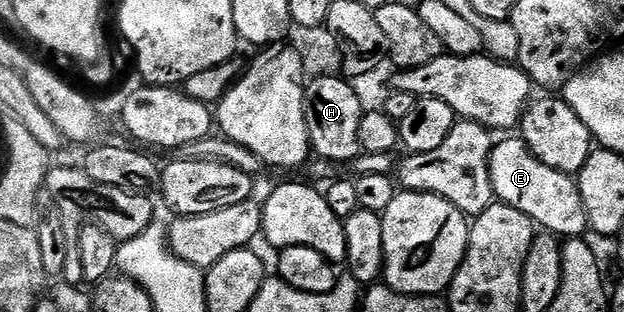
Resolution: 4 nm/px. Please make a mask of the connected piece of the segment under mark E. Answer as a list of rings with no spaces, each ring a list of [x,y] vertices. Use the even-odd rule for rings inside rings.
[[[523,139],[504,140],[495,145],[490,158],[490,178],[495,199],[522,210],[541,229],[557,237],[580,236],[589,231],[588,211],[582,202],[579,183],[569,173],[546,166],[524,144]]]

